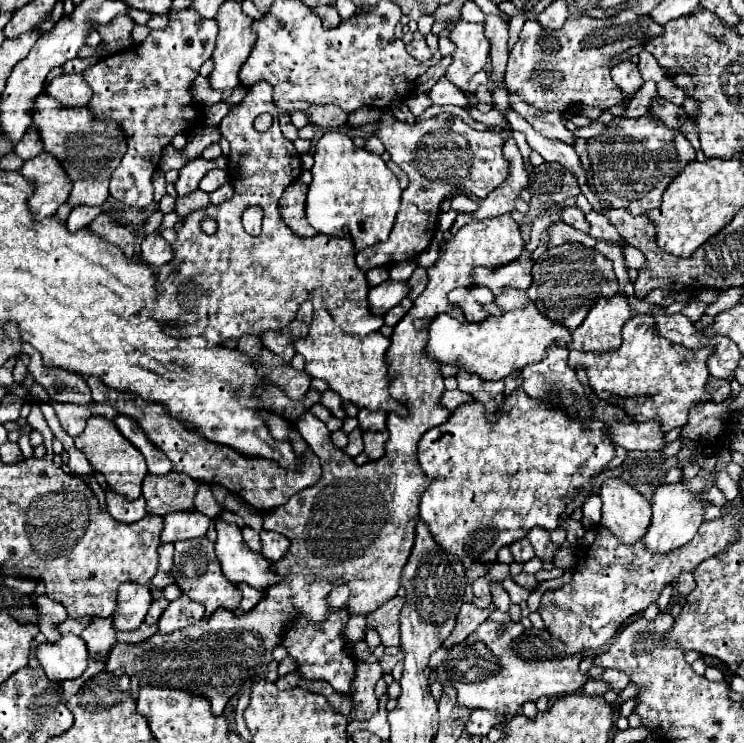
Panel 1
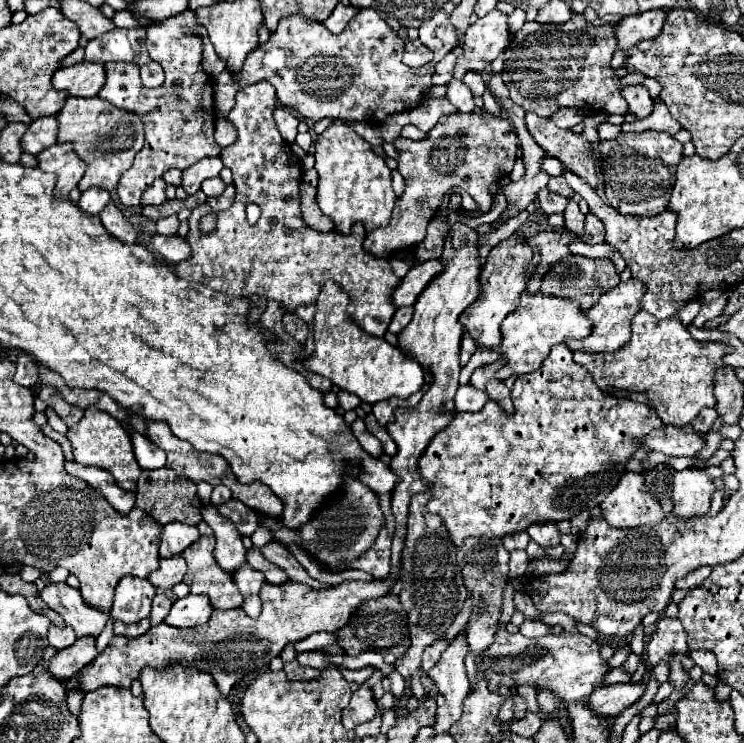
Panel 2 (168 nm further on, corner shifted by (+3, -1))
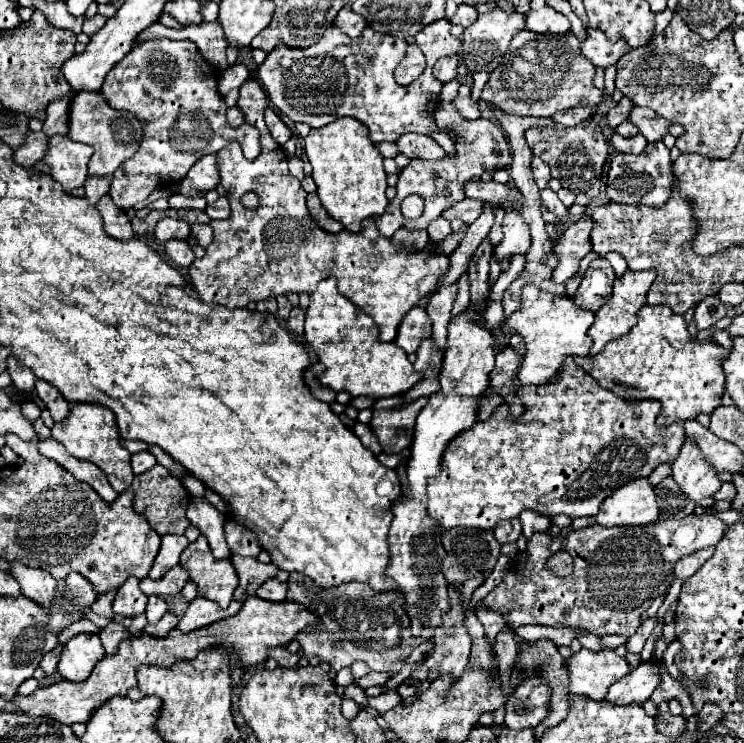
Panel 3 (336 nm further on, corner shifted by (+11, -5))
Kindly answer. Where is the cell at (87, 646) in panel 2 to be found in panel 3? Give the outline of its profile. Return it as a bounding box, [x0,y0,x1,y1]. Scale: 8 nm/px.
[57,633,105,681]

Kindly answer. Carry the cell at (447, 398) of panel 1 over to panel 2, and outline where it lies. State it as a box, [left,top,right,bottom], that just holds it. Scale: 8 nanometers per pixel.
[455,385,489,413]

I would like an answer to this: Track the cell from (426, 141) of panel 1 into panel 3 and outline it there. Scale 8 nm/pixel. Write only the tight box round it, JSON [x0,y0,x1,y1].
[375,103,511,239]

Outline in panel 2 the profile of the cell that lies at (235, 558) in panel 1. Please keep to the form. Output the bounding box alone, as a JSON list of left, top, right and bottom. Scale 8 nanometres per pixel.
[201,505,245,573]

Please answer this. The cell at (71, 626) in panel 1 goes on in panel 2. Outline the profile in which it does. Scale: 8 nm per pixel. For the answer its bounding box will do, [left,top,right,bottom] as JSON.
[49,625,77,651]

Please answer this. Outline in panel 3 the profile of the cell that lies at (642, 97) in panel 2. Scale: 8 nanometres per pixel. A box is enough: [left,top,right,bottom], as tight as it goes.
[629,105,669,141]

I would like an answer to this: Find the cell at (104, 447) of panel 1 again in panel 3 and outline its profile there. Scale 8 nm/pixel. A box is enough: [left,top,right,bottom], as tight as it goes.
[51,403,133,493]

